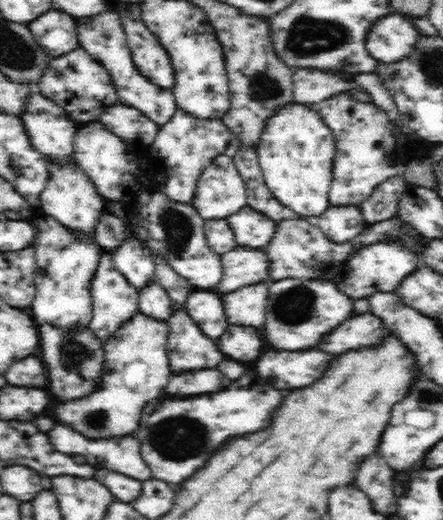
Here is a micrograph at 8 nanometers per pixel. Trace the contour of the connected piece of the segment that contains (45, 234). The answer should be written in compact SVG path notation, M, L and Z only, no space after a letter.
M52 216L34 217L38 225L34 240L36 296L31 303L31 316L38 325L52 324L57 328L87 329L92 319L90 281L97 270L103 251L93 241L69 230Z

